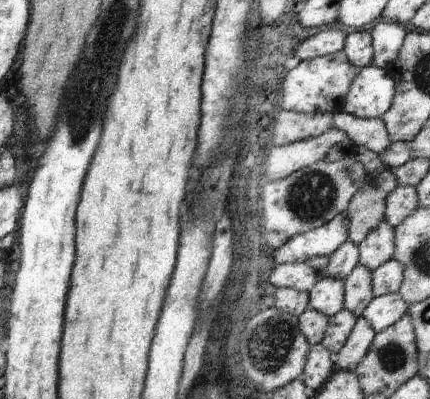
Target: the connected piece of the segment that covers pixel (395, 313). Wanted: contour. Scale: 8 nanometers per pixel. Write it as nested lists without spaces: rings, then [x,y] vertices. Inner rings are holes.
[[[393,292],[374,297],[364,309],[361,318],[366,319],[375,332],[382,332],[397,323],[398,319],[408,312],[408,307],[409,305],[401,299],[399,293]]]

